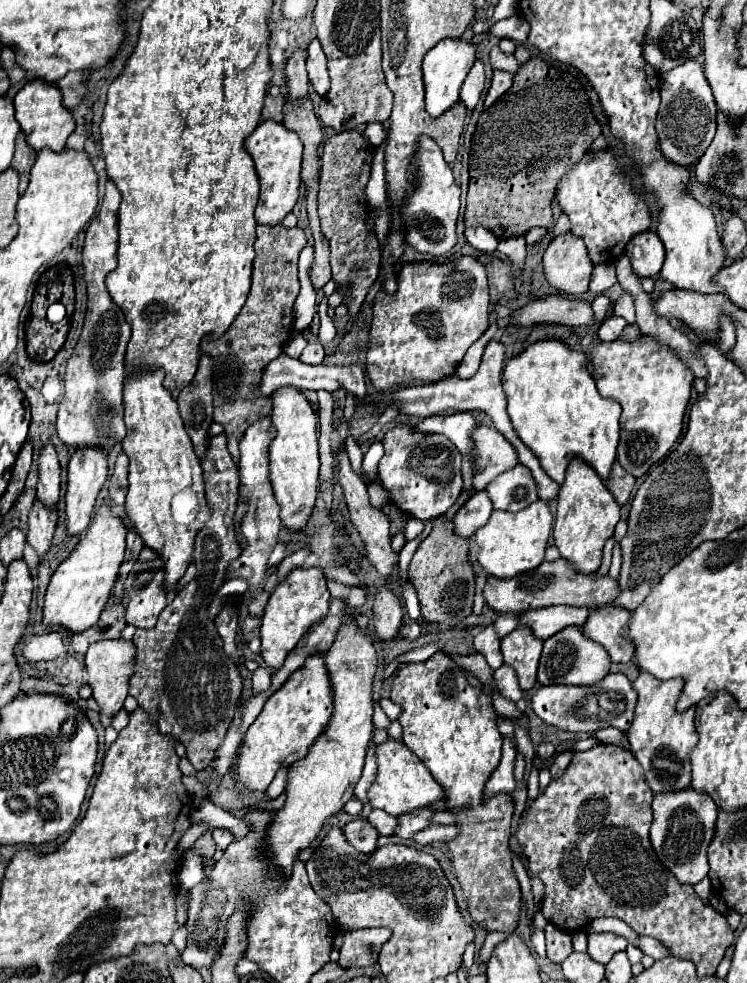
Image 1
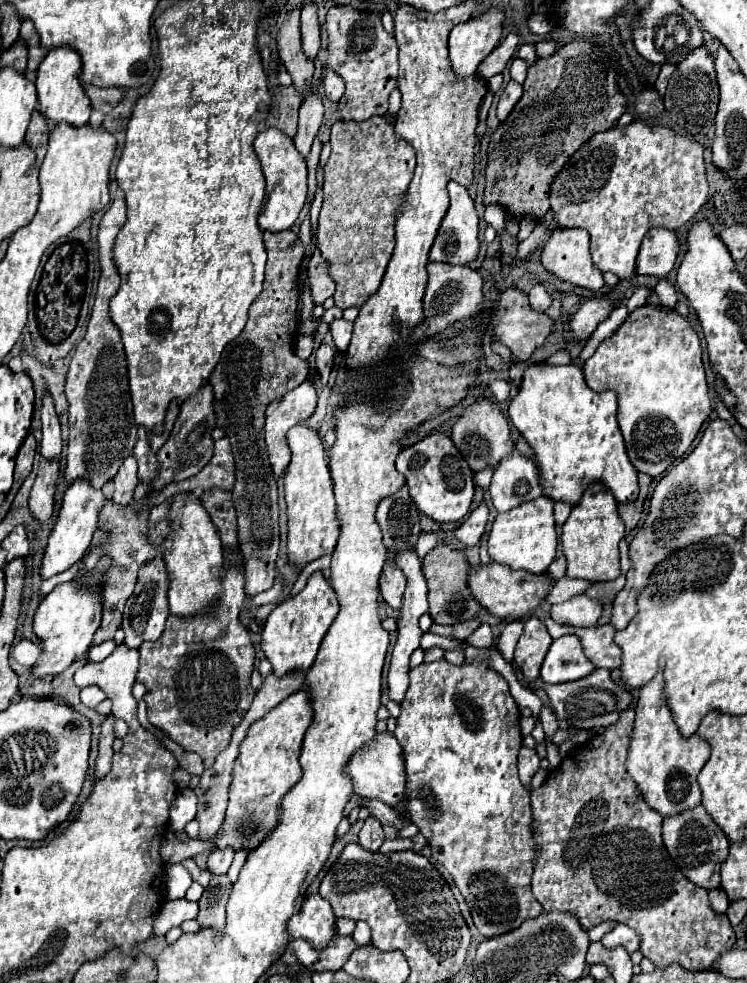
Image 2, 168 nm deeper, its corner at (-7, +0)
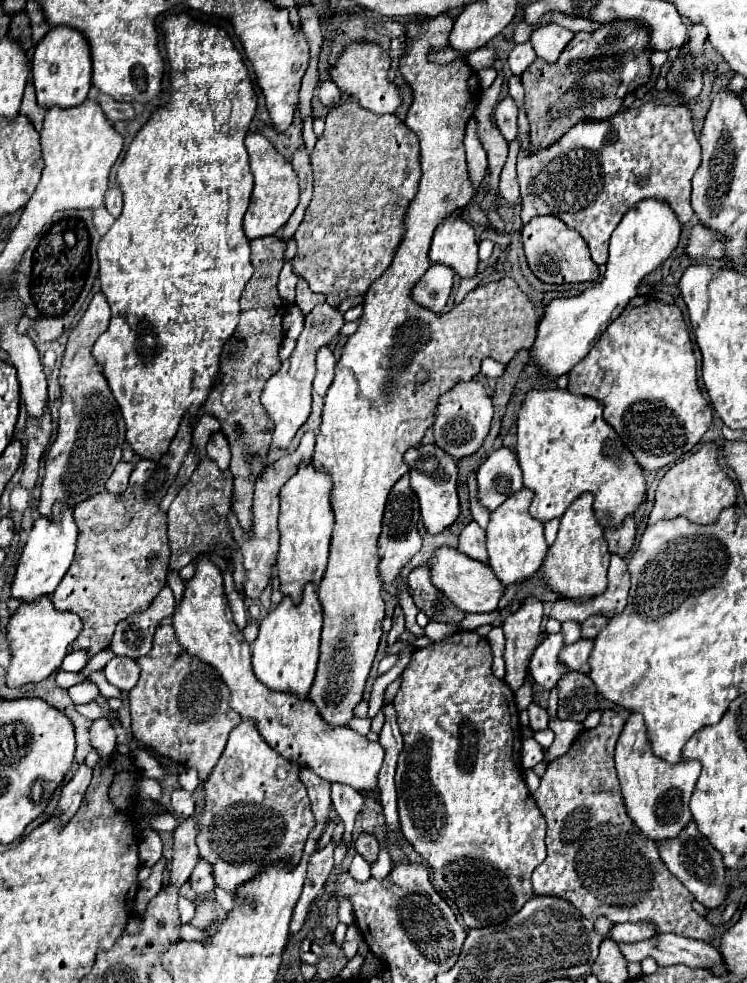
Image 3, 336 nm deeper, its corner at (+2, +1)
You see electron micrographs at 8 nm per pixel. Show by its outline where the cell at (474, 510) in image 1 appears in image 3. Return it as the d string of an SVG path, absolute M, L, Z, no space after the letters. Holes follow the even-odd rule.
M471 521L459 535L459 551L465 553L467 557L471 559L477 559L481 563L487 563L489 559L489 553L487 553L487 547L485 547L485 531L475 523Z

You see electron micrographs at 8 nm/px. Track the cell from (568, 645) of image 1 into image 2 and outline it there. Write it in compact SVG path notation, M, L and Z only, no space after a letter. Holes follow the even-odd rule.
M568 634L552 642L542 664L540 678L546 684L562 684L586 678L594 670L596 666L586 658L580 638L576 634Z

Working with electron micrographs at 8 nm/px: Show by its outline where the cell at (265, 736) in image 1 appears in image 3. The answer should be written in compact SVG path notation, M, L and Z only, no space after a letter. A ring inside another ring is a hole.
M243 721L231 731L227 747L217 765L213 767L211 775L205 779L203 787L205 801L197 821L197 847L199 857L213 867L217 887L225 889L231 897L235 897L237 889L251 881L255 873L259 873L263 867L275 863L287 863L295 867L301 861L305 841L311 829L315 827L315 817L311 813L307 789L299 779L299 767L291 765L291 761L287 761L283 755L279 755L275 749L267 745L255 729L253 721Z

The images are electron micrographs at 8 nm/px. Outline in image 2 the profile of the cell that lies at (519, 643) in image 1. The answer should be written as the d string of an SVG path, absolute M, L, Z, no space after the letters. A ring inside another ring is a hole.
M530 616L524 624L524 632L516 644L514 652L514 664L520 668L520 672L526 678L526 684L534 684L540 676L540 668L544 662L544 656L552 644L552 638L546 630L546 626L536 618Z

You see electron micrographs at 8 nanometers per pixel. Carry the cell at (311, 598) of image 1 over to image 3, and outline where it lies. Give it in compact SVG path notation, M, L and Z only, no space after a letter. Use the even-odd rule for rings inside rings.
M315 585L305 587L303 601L299 605L293 605L289 597L283 597L283 601L261 621L259 635L251 645L253 671L257 679L275 691L287 691L295 693L299 699L307 699L319 659L321 623L323 617Z

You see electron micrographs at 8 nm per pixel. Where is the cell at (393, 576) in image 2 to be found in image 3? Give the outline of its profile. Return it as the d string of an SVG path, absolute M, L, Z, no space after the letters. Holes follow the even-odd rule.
M405 473L395 487L389 493L389 501L387 501L387 509L383 515L383 531L379 537L379 573L383 579L383 585L389 585L395 581L395 577L399 575L399 571L403 569L403 565L421 549L421 537L417 531L417 523L419 523L421 515L419 515L419 501L415 491L411 489L409 483L409 473Z

